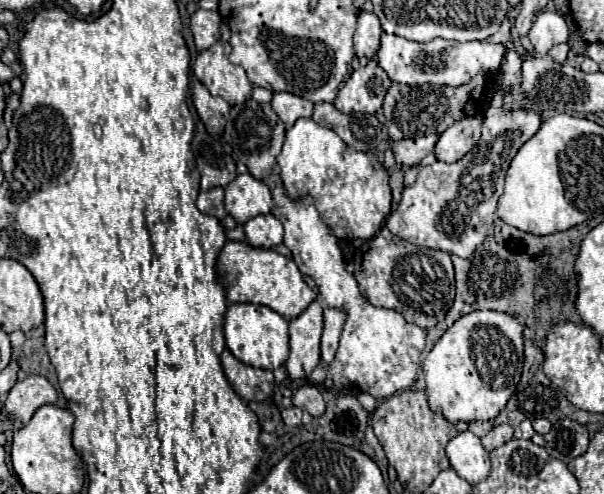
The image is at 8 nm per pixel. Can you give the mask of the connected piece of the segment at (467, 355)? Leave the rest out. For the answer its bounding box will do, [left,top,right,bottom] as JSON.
[424,311,524,423]

